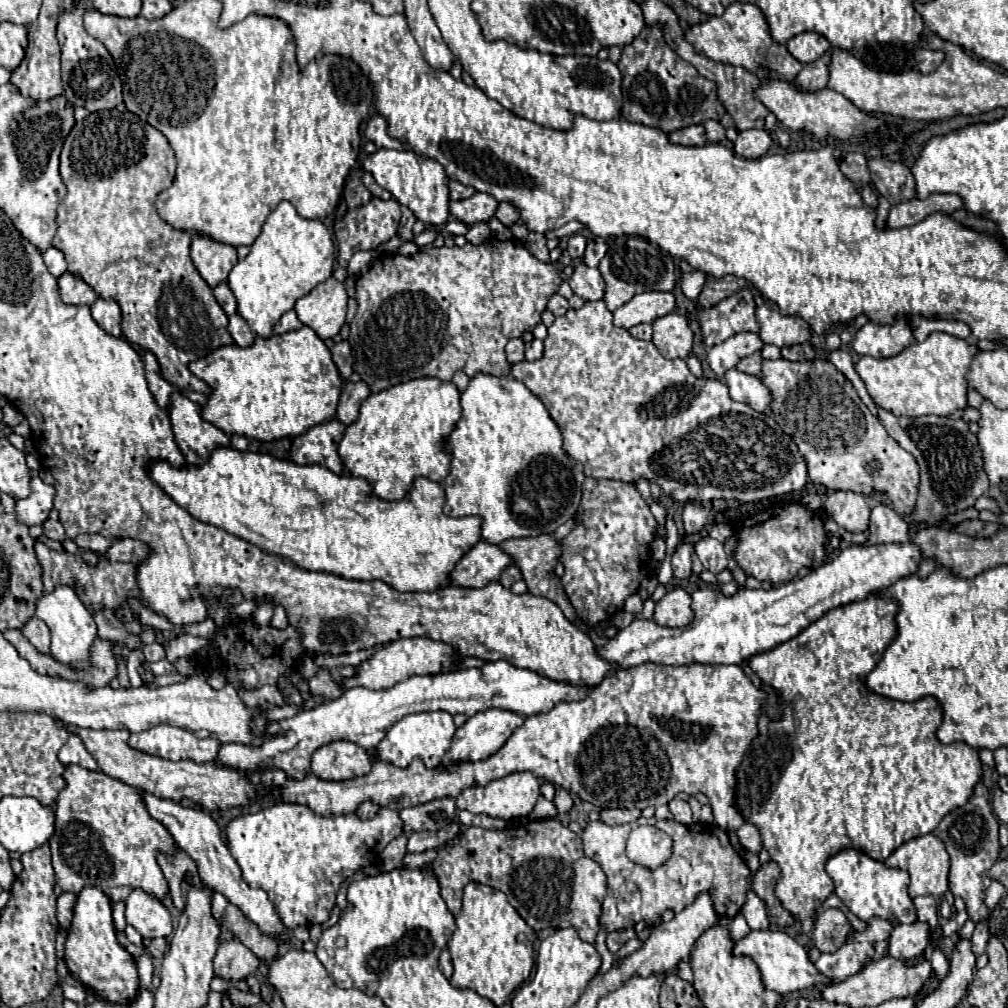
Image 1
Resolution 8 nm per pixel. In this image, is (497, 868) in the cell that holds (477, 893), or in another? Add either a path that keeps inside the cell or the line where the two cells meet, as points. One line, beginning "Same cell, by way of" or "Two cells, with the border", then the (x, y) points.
Two cells, with the border (455, 916), (461, 911), (462, 895), (465, 886), (469, 882), (480, 882), (504, 892), (511, 906), (519, 913), (519, 916), (537, 933)

